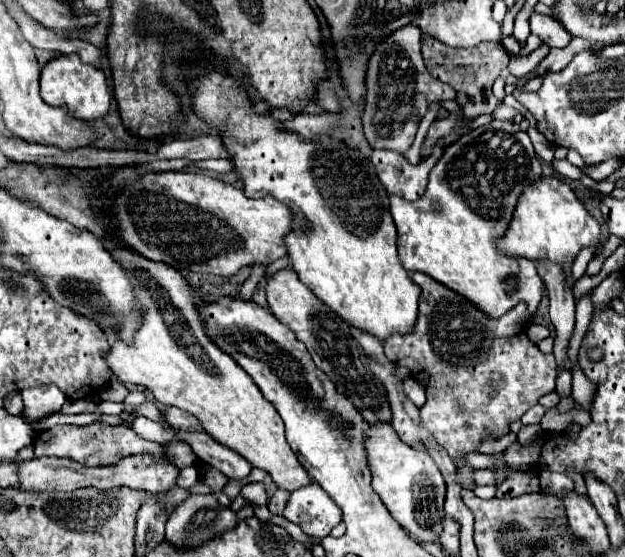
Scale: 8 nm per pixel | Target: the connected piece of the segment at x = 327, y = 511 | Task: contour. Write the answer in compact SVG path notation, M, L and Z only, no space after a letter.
M317 483L293 491L283 515L287 521L299 525L303 533L317 539L327 537L341 521L341 511Z

